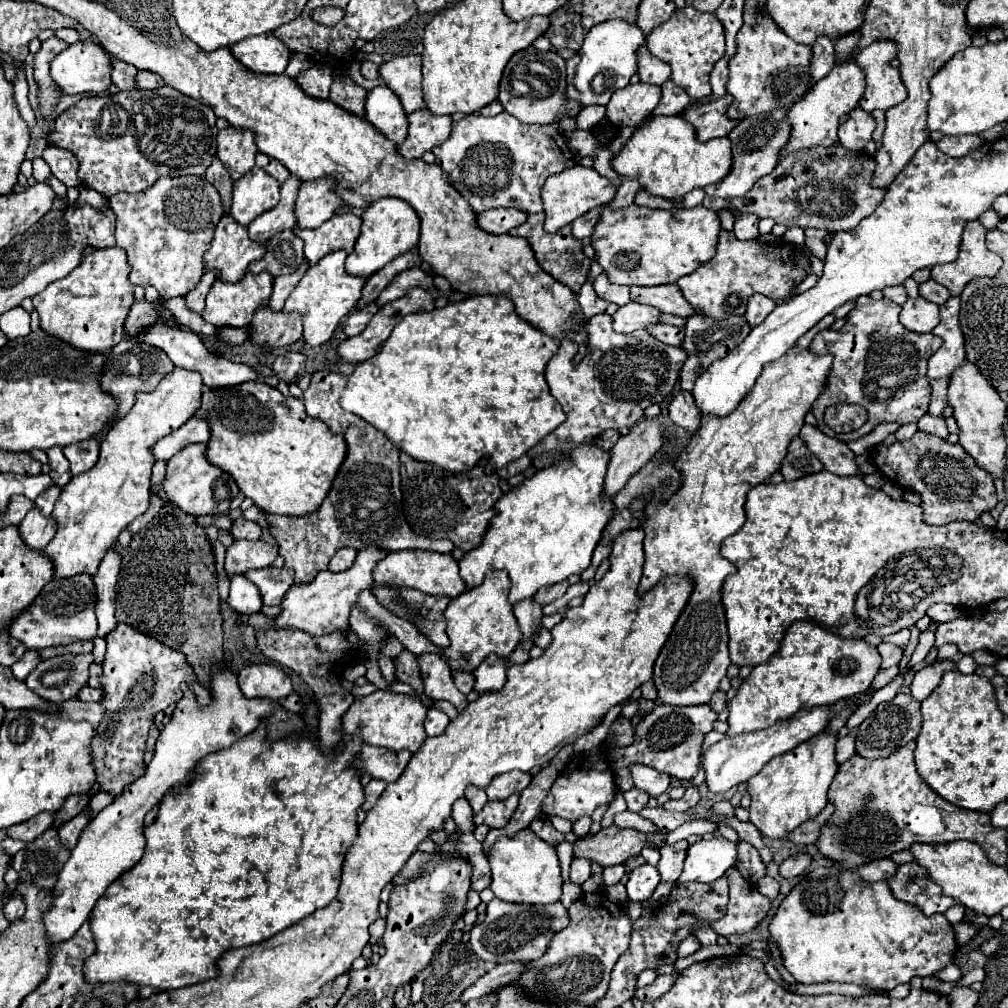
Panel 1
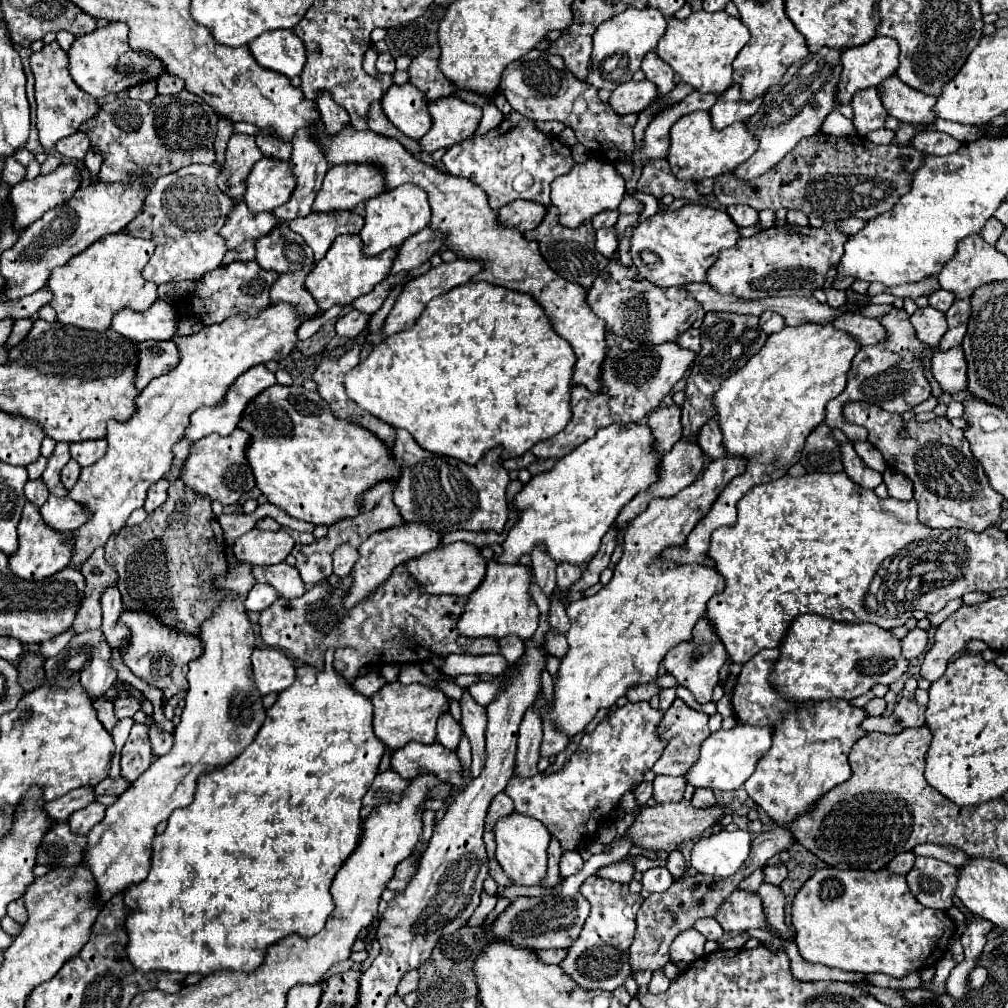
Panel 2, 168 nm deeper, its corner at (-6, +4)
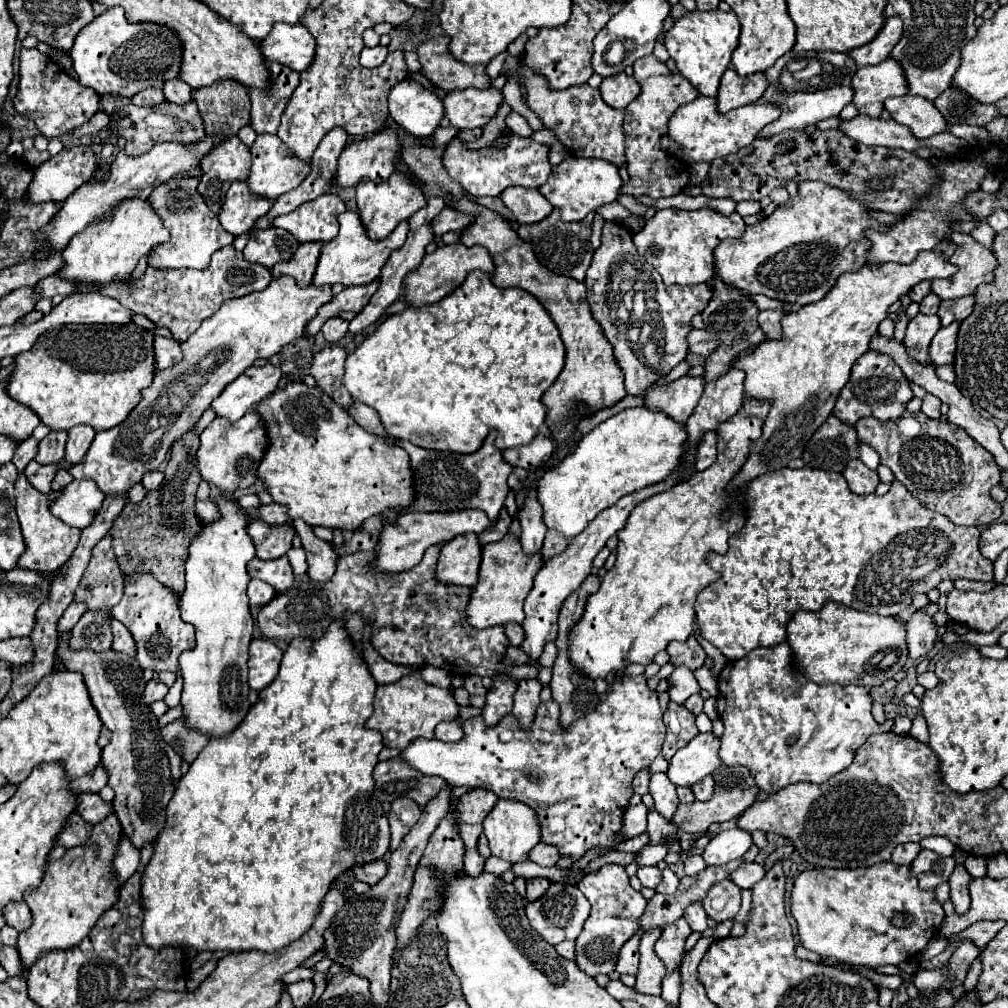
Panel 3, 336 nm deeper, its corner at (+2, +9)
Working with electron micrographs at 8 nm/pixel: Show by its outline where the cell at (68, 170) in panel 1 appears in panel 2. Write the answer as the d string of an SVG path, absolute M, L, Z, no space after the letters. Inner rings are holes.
M74 133L70 137L64 137L62 141L56 143L56 151L72 161L84 161L84 155L88 153L88 137L84 133Z

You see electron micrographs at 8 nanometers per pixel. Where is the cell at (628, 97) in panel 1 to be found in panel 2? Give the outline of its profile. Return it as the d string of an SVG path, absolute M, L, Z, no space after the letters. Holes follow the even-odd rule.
M644 79L644 81L628 81L628 83L622 83L610 95L608 103L618 115L640 113L656 99L656 95L658 95L658 87L648 79Z

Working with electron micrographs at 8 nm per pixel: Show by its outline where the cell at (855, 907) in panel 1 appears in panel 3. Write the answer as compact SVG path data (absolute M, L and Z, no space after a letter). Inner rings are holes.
M876 864L868 868L854 870L834 870L834 868L812 868L798 874L792 896L790 912L798 924L798 936L804 948L820 954L834 956L852 966L898 966L920 954L920 950L936 936L944 910L936 900L934 890L920 890L918 878L910 872L910 866L900 864Z

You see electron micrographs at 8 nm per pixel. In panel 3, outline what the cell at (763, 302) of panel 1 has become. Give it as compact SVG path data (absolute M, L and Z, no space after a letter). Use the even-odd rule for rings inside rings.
M776 308L776 310L764 310L758 316L758 324L764 330L764 334L768 336L768 340L780 340L782 338L782 326L780 320L784 318L784 310Z

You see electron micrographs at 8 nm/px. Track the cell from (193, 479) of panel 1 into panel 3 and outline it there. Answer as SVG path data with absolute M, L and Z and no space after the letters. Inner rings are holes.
M256 410L246 412L240 420L230 422L222 416L214 418L210 426L200 434L200 448L198 448L198 470L202 478L214 486L218 486L222 492L230 494L238 488L250 488L258 476L258 464L268 448L268 432L262 424L262 418Z

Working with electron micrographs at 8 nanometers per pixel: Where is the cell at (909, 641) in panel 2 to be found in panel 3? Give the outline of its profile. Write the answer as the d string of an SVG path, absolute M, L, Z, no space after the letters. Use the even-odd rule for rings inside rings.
M918 610L916 614L912 614L912 618L906 624L906 642L908 642L908 650L910 650L910 658L924 658L936 644L936 634L938 634L938 626L934 622L934 618L922 610Z

